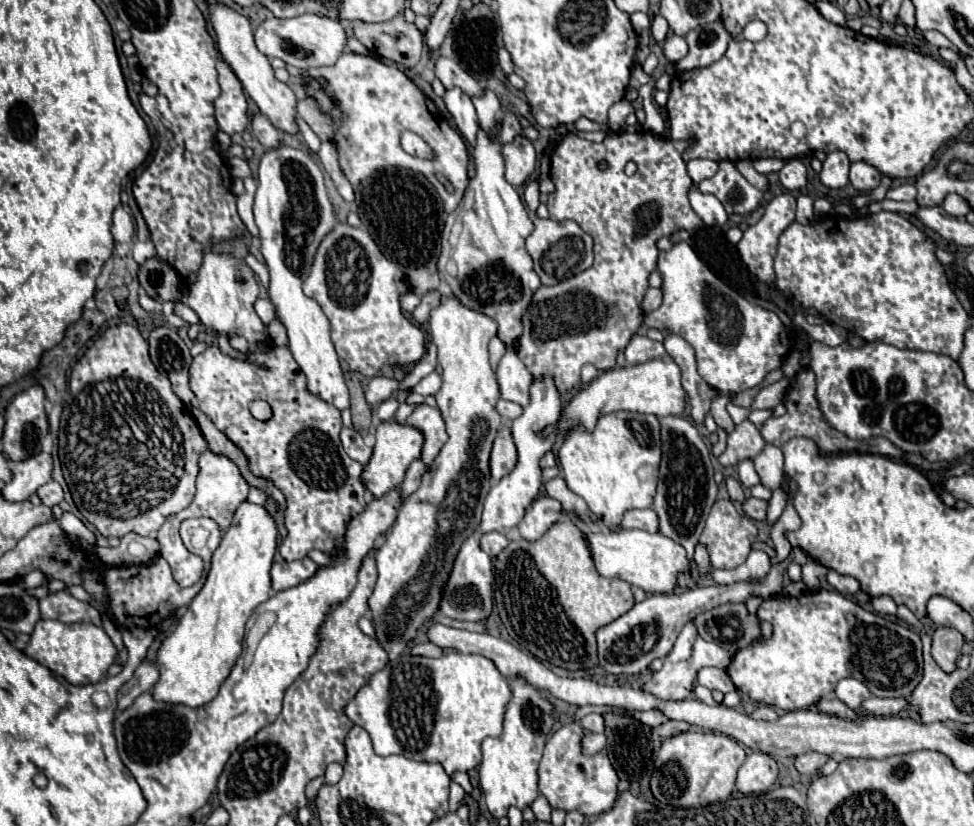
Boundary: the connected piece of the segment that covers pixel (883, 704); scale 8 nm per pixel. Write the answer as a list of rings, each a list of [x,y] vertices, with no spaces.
[[[870,697],[862,703],[862,711],[876,715],[876,717],[888,717],[888,715],[898,715],[908,707],[908,699],[880,699],[880,697]]]

